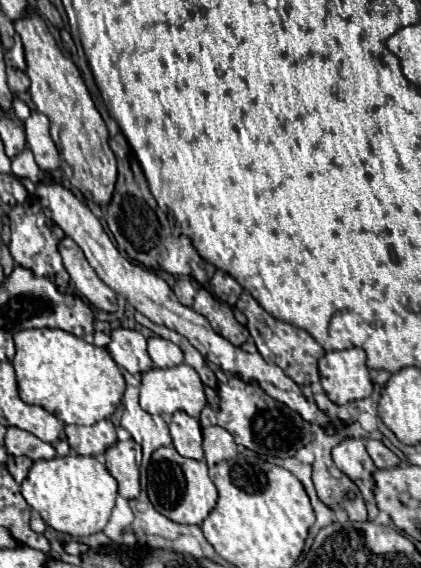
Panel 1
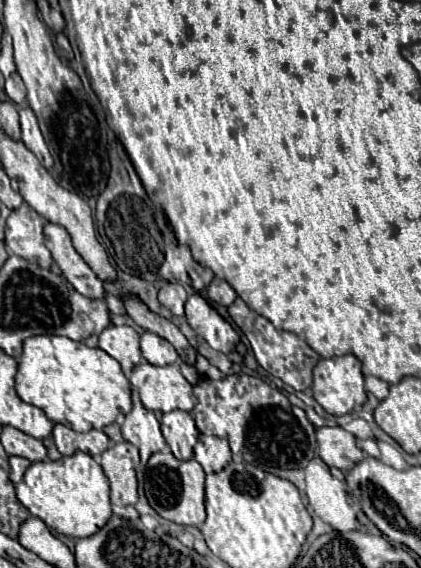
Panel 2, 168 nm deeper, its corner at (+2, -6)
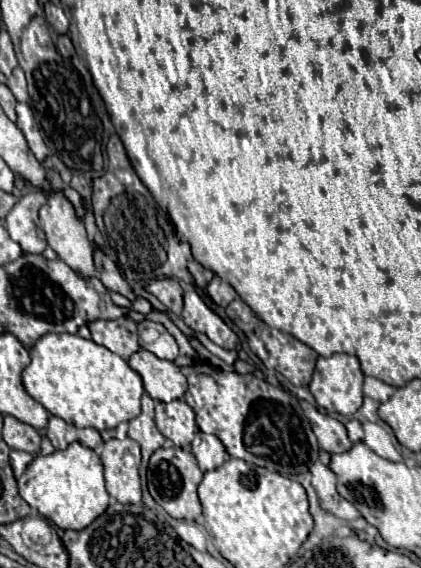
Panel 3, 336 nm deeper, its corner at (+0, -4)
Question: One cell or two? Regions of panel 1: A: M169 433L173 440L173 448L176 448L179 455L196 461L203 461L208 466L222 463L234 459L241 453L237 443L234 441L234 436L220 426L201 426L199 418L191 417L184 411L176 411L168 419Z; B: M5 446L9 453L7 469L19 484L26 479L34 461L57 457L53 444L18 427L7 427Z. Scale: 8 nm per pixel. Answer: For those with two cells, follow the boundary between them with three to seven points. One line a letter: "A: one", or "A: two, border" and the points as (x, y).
A: two, border (202, 426), (201, 446), (205, 459)
B: two, border (9, 456), (27, 456), (32, 462)

